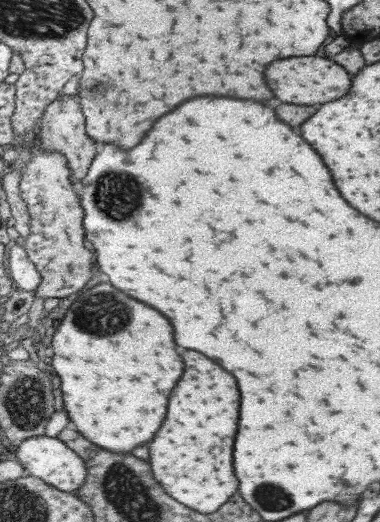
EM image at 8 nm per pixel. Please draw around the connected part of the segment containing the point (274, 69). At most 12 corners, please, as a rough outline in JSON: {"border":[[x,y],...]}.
{"border":[[291,57],[267,69],[285,103],[345,97],[351,73],[323,57]]}

